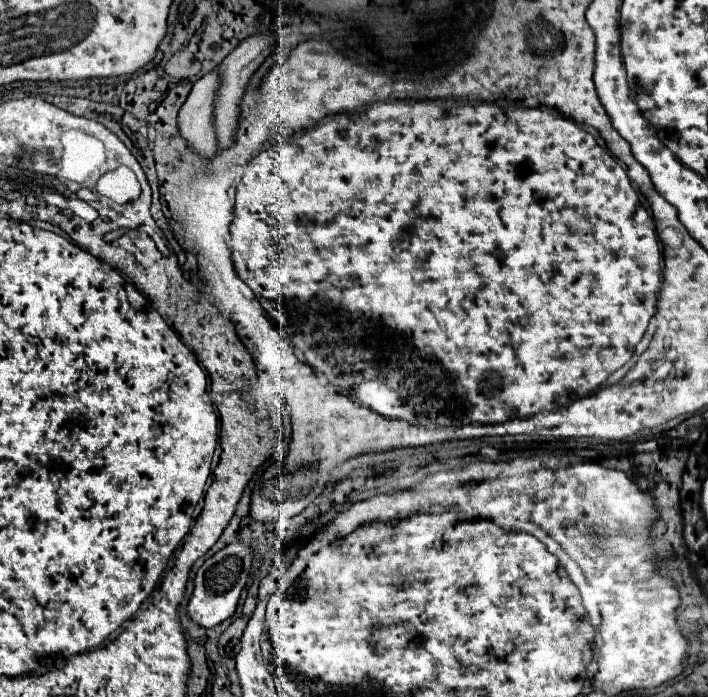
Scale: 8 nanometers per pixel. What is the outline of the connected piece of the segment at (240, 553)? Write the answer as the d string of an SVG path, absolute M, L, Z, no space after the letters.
M233 542L223 550L219 550L217 554L213 554L209 560L205 560L193 580L193 594L187 604L187 616L193 622L197 622L201 628L213 628L223 620L227 620L237 608L241 590L245 588L249 576L251 562L253 562L253 550L243 542Z

